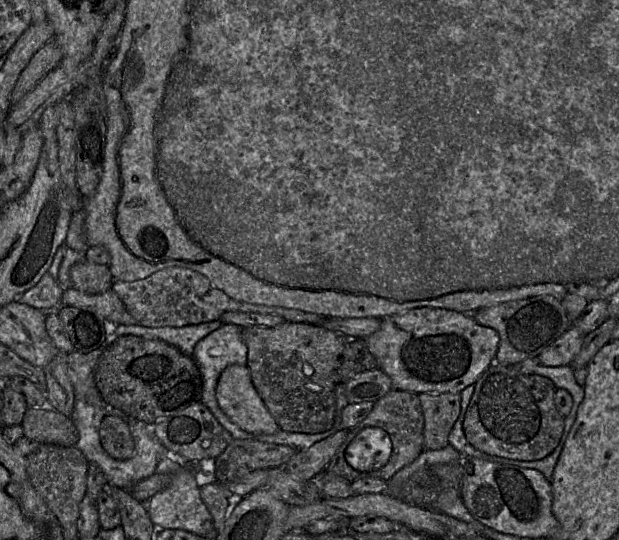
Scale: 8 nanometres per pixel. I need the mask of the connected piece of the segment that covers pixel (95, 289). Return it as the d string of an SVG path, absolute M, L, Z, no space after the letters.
M79 261L70 269L72 288L87 294L99 294L112 287L113 277L108 265Z

